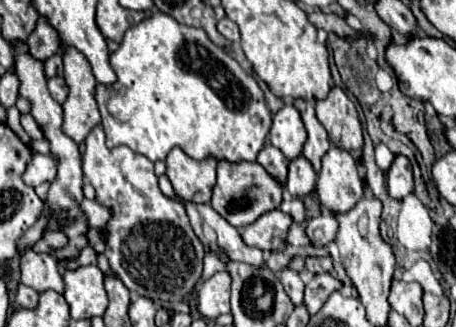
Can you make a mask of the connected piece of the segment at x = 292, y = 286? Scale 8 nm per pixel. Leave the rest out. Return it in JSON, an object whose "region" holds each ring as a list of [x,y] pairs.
{"region":[[[283,269],[281,271],[281,283],[285,287],[285,293],[289,295],[291,303],[293,305],[303,305],[303,289],[305,289],[305,283],[301,279],[301,275],[293,269]]]}

